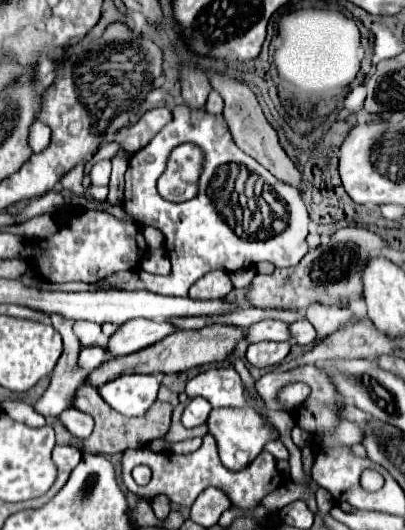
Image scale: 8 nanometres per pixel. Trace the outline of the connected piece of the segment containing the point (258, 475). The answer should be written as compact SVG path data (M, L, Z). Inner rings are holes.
M204 435L202 447L198 451L194 451L194 453L188 453L188 455L154 453L154 451L146 449L146 447L142 447L142 449L128 449L128 451L124 451L124 457L122 457L122 479L124 479L126 487L132 493L144 495L144 497L150 497L150 499L154 499L156 495L166 495L170 499L170 503L174 507L178 507L178 509L192 507L192 503L200 495L200 491L204 491L208 487L216 487L216 489L226 493L226 497L230 499L234 509L242 509L242 511L256 509L262 503L262 499L278 487L278 483L280 485L284 483L282 475L278 475L276 461L274 461L274 457L270 453L260 453L260 457L256 457L242 471L230 471L230 469L222 467L222 461L220 461L218 449L216 449L216 441L210 435ZM136 465L148 465L152 469L152 481L146 487L136 485L132 475L130 475L130 471ZM184 475L186 475L186 483L184 483Z

